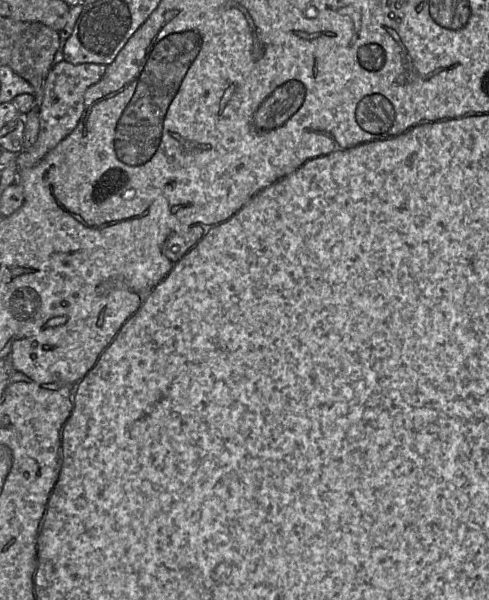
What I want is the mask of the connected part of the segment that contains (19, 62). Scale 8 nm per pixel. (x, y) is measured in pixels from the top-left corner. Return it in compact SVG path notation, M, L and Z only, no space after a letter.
M32 23L15 41L10 68L34 88L35 109L44 97L44 84L59 48L59 32L42 23Z

